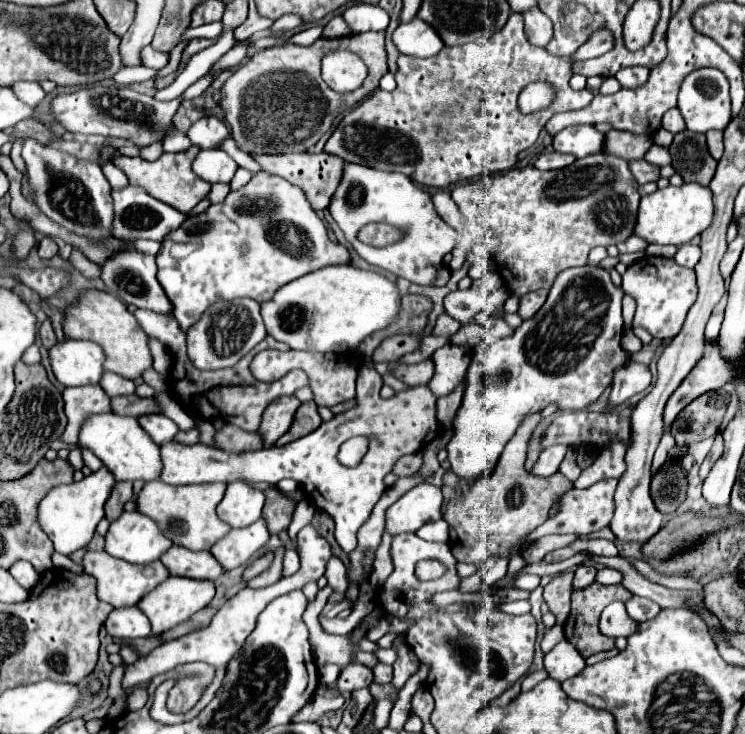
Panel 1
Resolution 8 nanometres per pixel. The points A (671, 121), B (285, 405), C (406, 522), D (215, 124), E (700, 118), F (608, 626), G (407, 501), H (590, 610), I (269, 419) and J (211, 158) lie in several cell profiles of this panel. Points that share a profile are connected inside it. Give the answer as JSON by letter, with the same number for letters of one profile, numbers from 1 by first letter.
{"A":1,"B":2,"C":3,"D":4,"E":5,"F":6,"G":3,"H":7,"I":2,"J":8}

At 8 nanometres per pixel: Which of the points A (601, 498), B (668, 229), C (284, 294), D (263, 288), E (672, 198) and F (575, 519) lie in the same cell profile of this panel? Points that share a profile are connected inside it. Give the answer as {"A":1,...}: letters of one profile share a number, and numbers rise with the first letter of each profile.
{"A":1,"B":2,"C":3,"D":4,"E":2,"F":1}

